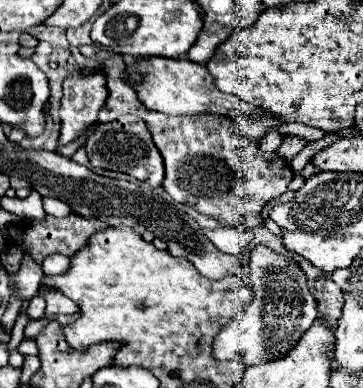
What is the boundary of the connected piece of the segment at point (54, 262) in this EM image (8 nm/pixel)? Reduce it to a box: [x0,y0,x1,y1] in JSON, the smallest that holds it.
[42,254,70,276]

